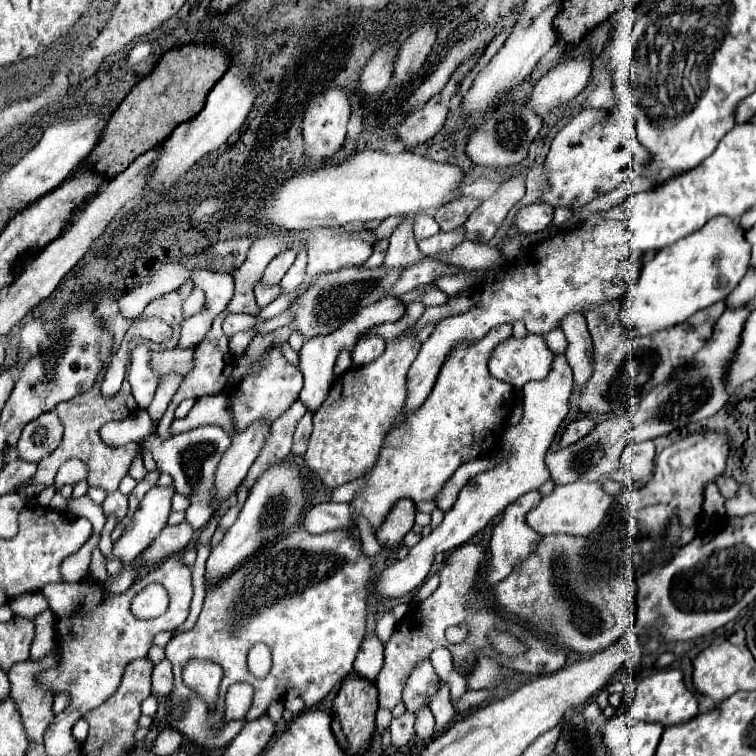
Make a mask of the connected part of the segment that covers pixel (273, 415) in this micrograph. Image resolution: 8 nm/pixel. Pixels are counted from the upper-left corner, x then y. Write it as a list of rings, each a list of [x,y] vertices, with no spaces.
[[[271,348],[261,370],[257,374],[243,378],[235,388],[235,392],[229,396],[233,434],[239,434],[241,430],[245,430],[245,426],[251,426],[257,420],[265,420],[265,422],[277,420],[299,398],[301,386],[303,386],[301,372],[287,361],[279,348]]]

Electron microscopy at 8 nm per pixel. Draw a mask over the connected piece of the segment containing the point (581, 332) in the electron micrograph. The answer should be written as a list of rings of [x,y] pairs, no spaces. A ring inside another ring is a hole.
[[[569,314],[561,322],[561,330],[569,340],[565,356],[575,374],[575,390],[581,390],[589,374],[593,374],[593,340],[589,338],[587,322],[581,314]]]

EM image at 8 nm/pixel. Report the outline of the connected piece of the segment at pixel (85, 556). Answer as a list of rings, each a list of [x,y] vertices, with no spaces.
[[[91,536],[87,540],[87,544],[77,554],[63,560],[61,572],[63,572],[65,582],[79,582],[81,578],[85,578],[87,566],[89,566],[89,560],[91,560],[91,550],[97,548],[97,542],[99,542],[99,536]]]

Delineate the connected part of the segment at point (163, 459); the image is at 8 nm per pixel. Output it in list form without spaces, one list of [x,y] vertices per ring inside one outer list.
[[[197,426],[193,430],[187,430],[183,434],[171,436],[167,440],[161,440],[159,434],[151,434],[147,440],[143,440],[141,450],[151,452],[153,460],[157,462],[157,468],[161,472],[167,472],[175,480],[175,488],[181,494],[189,494],[193,504],[187,508],[185,520],[191,524],[193,530],[203,528],[211,518],[211,494],[213,494],[213,476],[217,470],[217,464],[223,456],[223,452],[229,448],[231,436],[219,428],[219,426]]]

